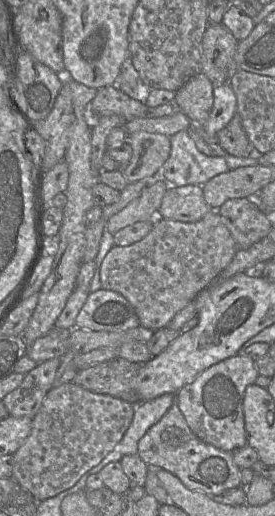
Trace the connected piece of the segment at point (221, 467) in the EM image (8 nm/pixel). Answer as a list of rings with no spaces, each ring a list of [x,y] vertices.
[[[176,403],[140,439],[137,455],[148,467],[166,470],[179,478],[188,489],[209,496],[242,485],[241,469],[234,463],[232,452],[222,451],[200,440],[190,429]]]

